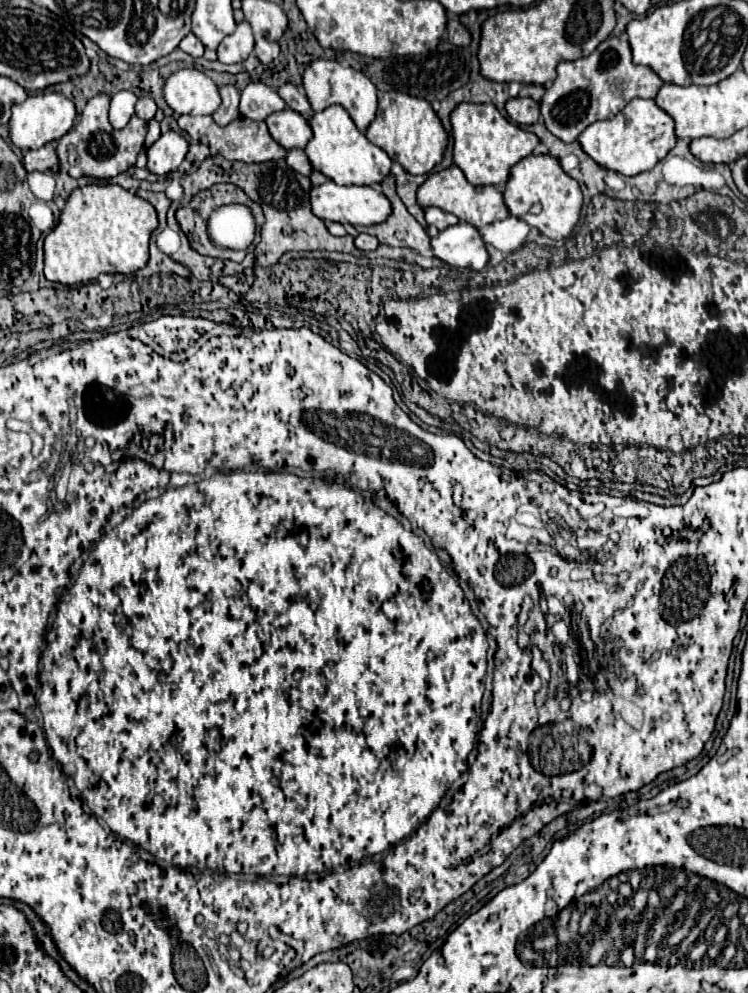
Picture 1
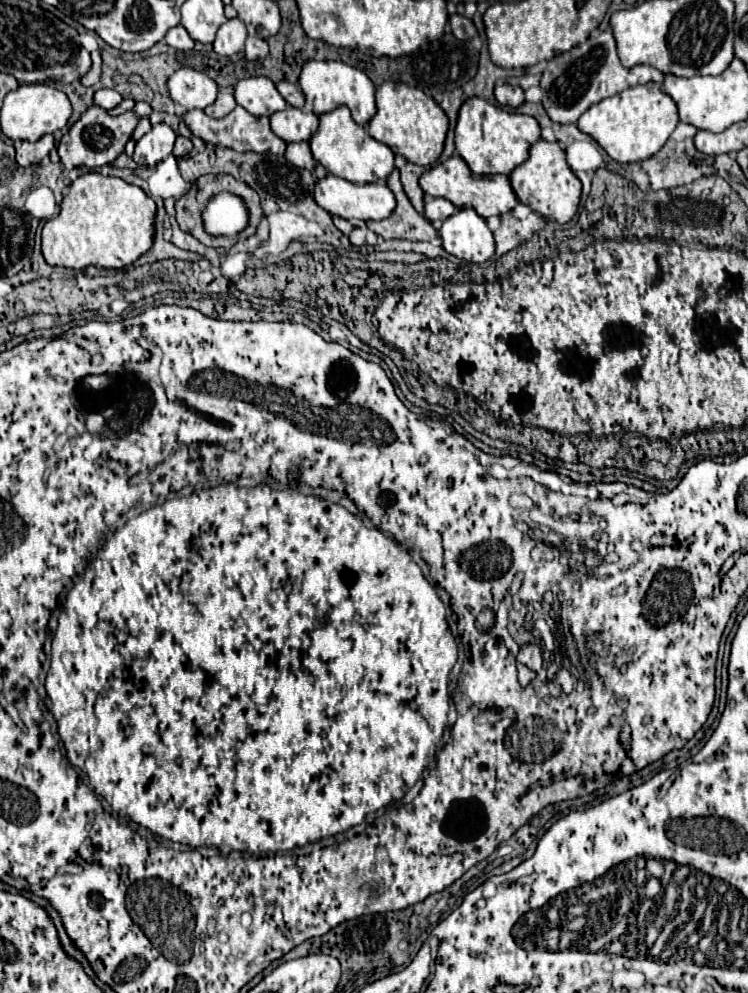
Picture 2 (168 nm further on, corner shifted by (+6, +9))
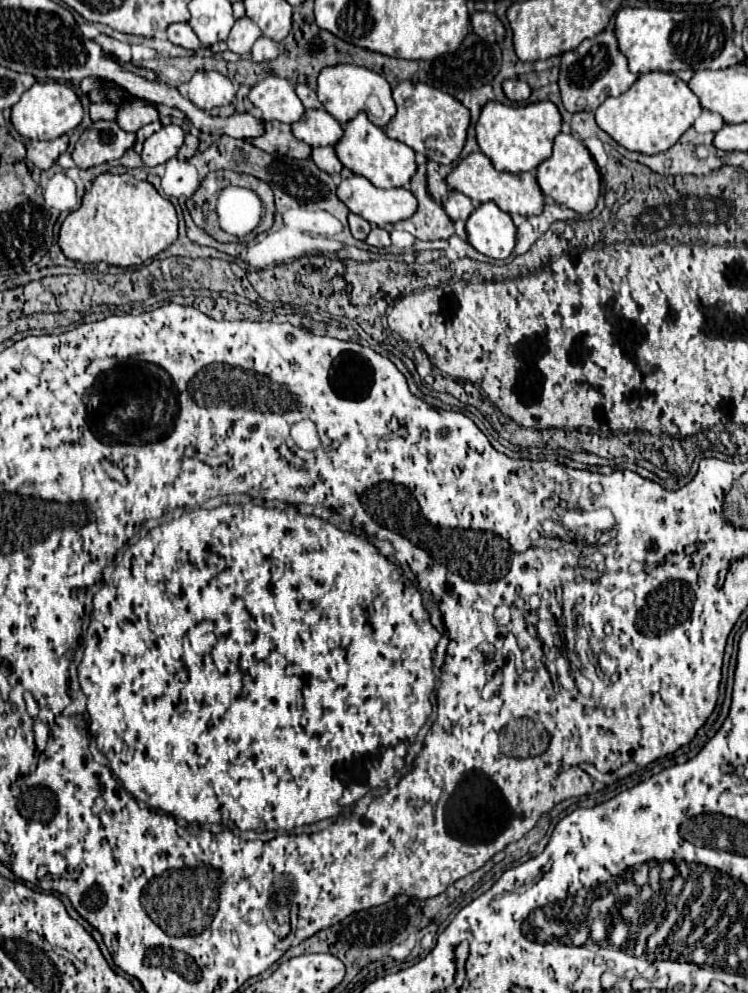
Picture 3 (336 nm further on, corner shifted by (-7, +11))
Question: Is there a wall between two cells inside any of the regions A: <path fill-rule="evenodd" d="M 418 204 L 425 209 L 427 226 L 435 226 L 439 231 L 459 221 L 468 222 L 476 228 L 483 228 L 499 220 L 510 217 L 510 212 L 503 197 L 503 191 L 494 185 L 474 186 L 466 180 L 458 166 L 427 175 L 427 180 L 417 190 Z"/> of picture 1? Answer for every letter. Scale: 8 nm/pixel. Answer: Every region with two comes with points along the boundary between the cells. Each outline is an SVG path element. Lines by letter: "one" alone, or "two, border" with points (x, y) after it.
A: two, border (424, 208), (428, 206), (440, 207), (452, 213), (459, 220)

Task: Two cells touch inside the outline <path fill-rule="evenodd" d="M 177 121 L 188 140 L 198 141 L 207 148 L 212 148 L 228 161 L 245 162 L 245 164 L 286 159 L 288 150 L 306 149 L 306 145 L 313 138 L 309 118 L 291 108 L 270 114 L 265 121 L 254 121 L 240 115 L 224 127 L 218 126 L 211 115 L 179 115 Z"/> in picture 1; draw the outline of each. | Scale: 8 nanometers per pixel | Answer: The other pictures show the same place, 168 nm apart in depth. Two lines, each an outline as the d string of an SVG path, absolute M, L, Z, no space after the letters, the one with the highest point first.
M291 108L270 114L265 122L272 138L286 150L291 148L306 149L306 145L313 138L309 118L291 110Z
M179 115L177 121L188 140L198 141L207 148L212 148L228 161L253 164L286 159L288 150L272 138L265 121L250 120L241 115L224 127L218 126L211 115Z

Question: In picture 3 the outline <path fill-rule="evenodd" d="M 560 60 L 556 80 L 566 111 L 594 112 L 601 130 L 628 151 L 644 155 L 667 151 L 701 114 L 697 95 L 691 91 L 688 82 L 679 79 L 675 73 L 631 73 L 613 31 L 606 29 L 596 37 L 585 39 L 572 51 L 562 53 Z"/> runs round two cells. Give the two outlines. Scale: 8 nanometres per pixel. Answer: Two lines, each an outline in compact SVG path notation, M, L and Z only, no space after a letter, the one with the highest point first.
M604 30L596 37L585 39L572 51L560 55L558 82L561 100L566 111L594 112L607 97L619 97L635 83L639 75L631 73L627 65L627 58L619 51L614 32Z
M653 71L639 75L635 83L619 97L607 97L603 104L594 111L594 115L601 130L611 135L622 147L644 155L654 155L673 147L681 135L694 125L701 110L699 99L691 91L688 82L679 79L675 73Z

